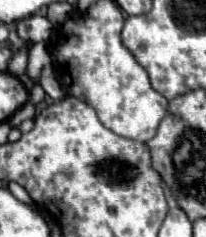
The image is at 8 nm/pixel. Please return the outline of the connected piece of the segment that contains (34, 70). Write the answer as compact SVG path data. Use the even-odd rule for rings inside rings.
M34 43L30 47L30 61L28 61L28 67L26 67L26 75L38 83L40 79L40 71L44 65L50 63L50 55L48 55L48 49L44 43Z

